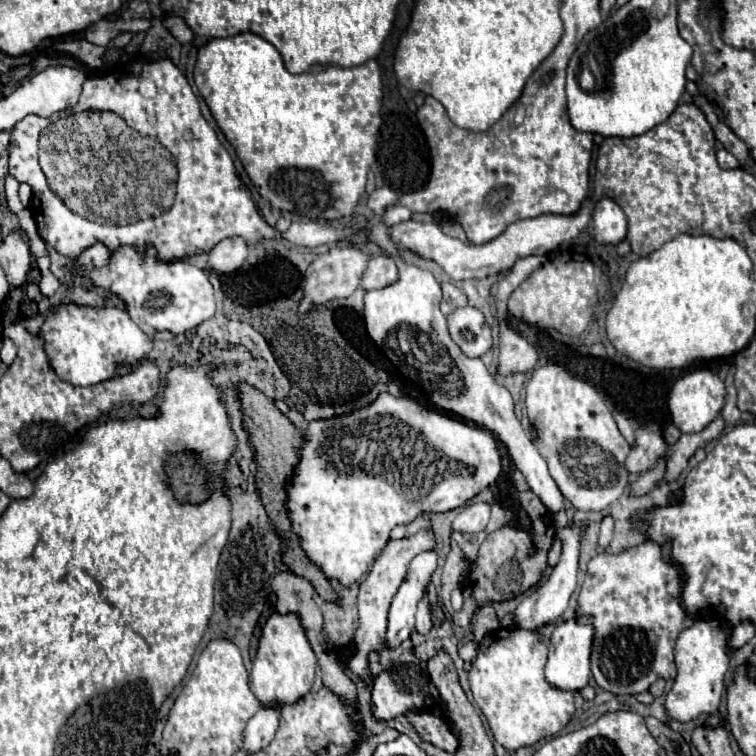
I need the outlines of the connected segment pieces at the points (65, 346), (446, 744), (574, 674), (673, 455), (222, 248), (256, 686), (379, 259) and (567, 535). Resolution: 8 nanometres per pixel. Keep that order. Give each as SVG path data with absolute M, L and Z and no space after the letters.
M81 304L51 306L39 336L55 374L73 386L95 386L113 378L119 364L137 364L139 360L145 360L157 340L157 336L145 334L125 310Z
M427 710L427 712L409 712L407 718L411 720L411 724L415 726L417 734L421 740L431 742L447 752L455 752L455 748L459 746L457 736L453 734L453 730L449 728L449 724L441 718L439 710Z
M571 616L565 622L559 622L557 628L551 634L551 646L549 646L549 660L545 666L547 682L563 688L563 690L581 690L587 686L591 678L591 650L593 650L593 638L595 638L595 626L591 624L579 624L577 616Z
M715 418L705 430L695 432L695 434L683 434L677 442L669 444L667 448L667 468L665 468L665 476L661 478L661 484L671 484L679 478L679 474L687 468L689 458L695 454L695 450L707 442L711 442L713 438L717 438L723 430L723 418Z
M239 236L221 240L211 252L209 252L209 266L211 270L219 274L235 272L247 258L247 242Z
M271 614L263 626L259 650L249 674L249 686L255 698L263 706L273 708L279 708L283 704L295 704L311 692L315 670L317 670L317 656L309 646L309 640L299 624L299 618L295 614L287 616Z
M383 254L373 256L371 264L367 266L367 272L363 274L363 288L365 290L379 290L385 286L391 286L399 280L399 270L395 262Z
M581 520L581 522L571 522L571 524L567 524L567 526L563 526L563 528L557 530L557 538L561 540L561 556L559 556L559 562L557 562L557 566L553 568L549 580L547 580L543 586L539 586L531 596L527 596L527 598L517 606L517 610L515 610L515 620L517 620L515 624L517 624L517 628L537 630L539 626L557 622L557 620L563 616L563 612L565 612L565 608L567 608L567 604L569 604L569 598L571 598L571 594L573 594L575 588L577 588L579 552L581 552L583 532L585 532L587 526L589 526L589 522Z

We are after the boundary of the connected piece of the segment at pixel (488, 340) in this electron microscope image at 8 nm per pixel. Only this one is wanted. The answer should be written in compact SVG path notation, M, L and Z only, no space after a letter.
M465 306L457 308L449 318L449 334L461 352L469 358L479 358L493 346L491 326L481 310Z

